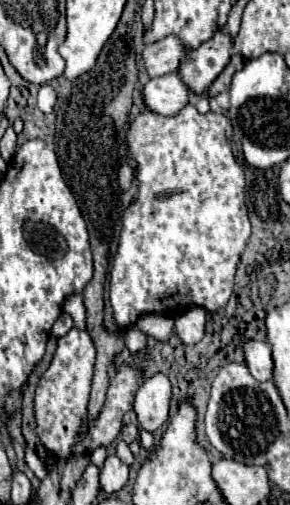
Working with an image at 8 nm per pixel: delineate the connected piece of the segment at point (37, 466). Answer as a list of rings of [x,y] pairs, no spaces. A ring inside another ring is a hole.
[[[28,447],[25,448],[25,461],[28,465],[28,467],[33,471],[35,476],[39,480],[43,480],[47,476],[47,469],[41,459],[36,456],[37,453],[34,451],[30,451]]]

